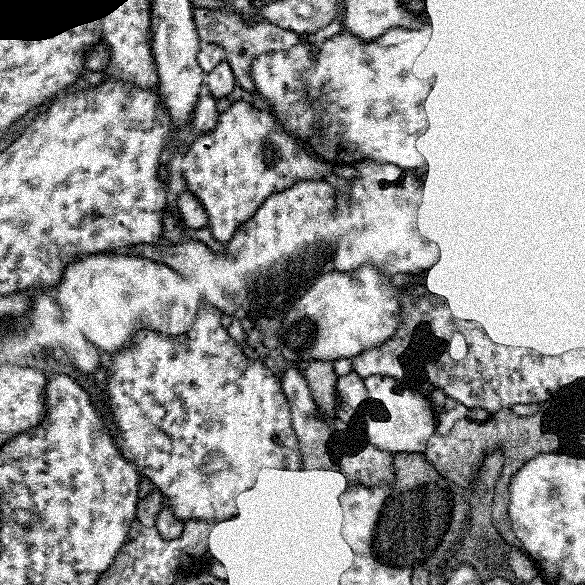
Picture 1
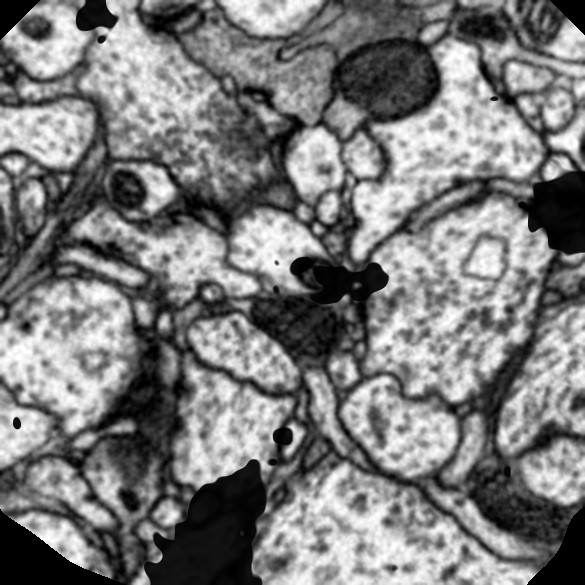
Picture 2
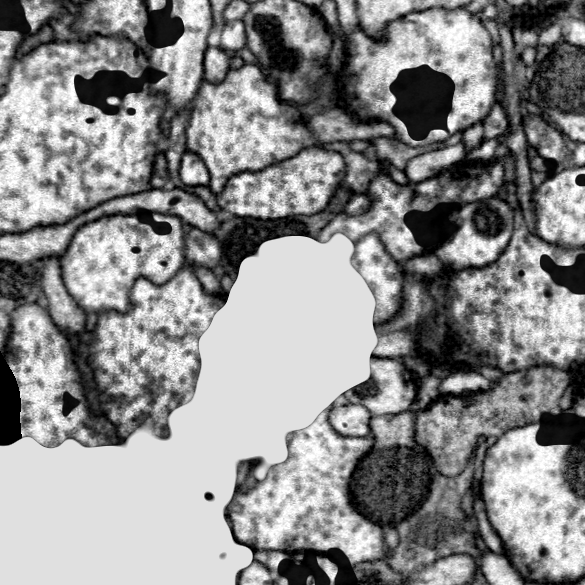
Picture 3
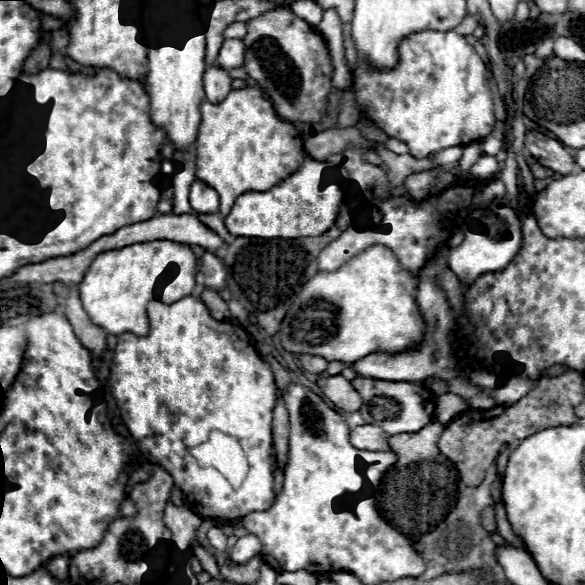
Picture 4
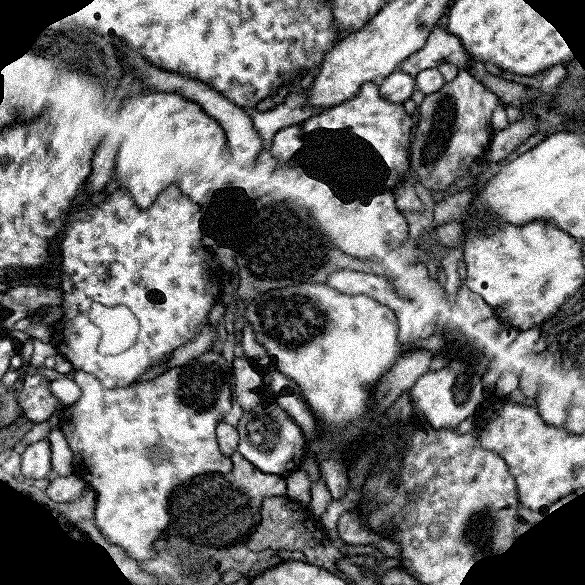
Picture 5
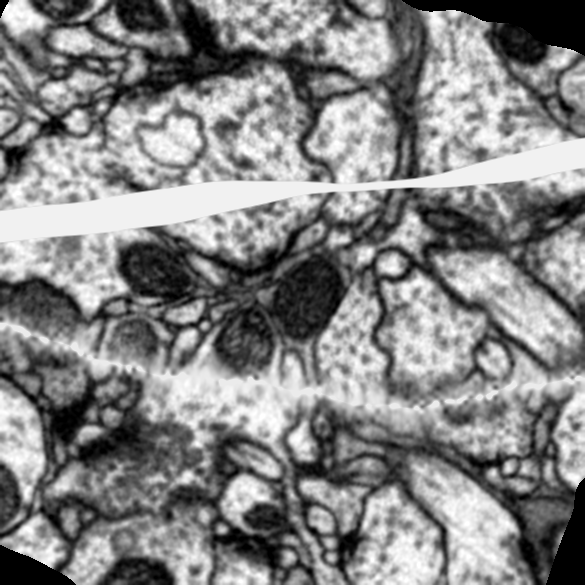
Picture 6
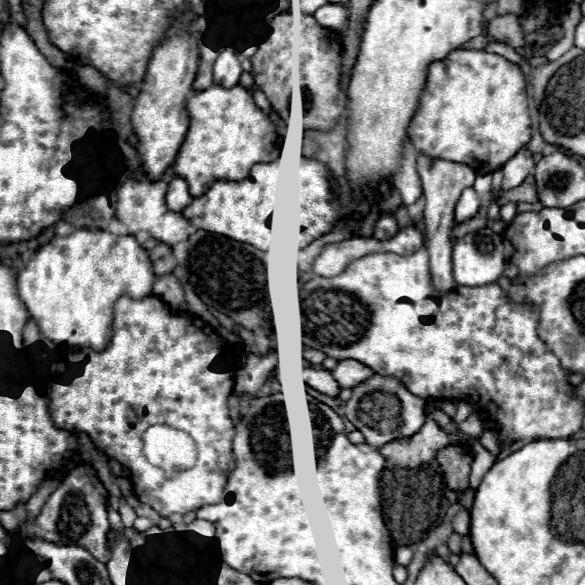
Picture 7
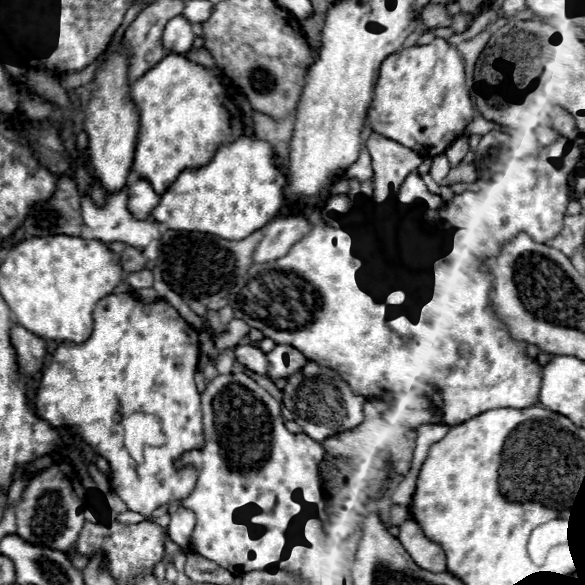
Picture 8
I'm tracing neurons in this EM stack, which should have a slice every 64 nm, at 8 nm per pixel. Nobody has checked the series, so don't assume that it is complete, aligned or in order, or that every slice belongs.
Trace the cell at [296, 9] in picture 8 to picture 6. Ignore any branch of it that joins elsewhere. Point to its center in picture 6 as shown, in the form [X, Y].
[508, 467]

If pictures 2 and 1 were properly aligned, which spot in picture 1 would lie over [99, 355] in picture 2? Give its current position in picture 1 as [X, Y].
[377, 112]

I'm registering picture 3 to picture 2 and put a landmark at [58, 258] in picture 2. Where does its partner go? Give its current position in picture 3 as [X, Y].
[493, 123]

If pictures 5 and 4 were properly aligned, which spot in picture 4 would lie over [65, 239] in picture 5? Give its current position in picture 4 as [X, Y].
[118, 410]

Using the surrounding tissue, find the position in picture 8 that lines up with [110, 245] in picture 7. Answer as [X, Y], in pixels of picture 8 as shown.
[81, 249]

